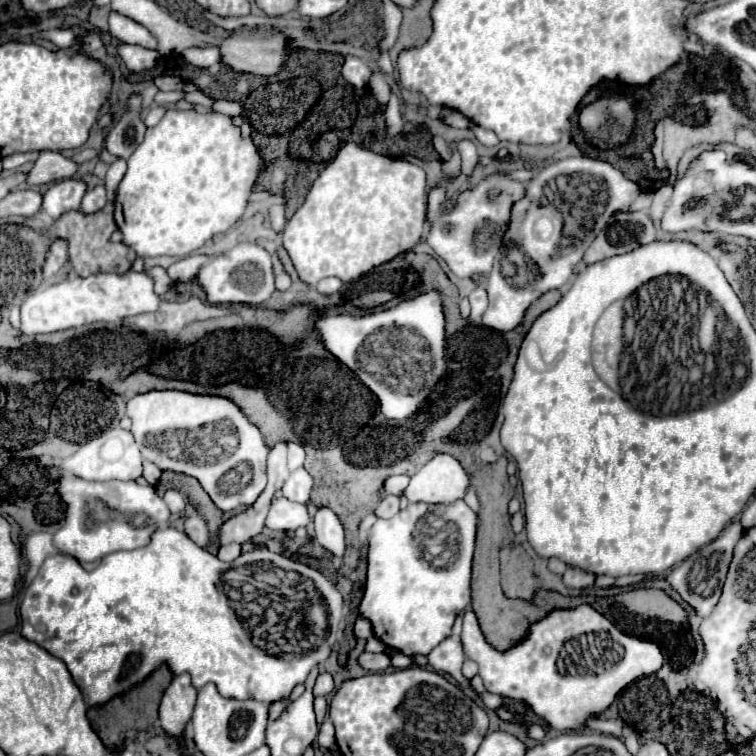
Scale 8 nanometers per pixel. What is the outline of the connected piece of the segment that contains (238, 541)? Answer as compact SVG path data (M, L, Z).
M265 490L253 506L249 506L245 512L233 516L231 520L223 522L223 526L219 530L223 562L235 560L241 554L241 544L257 538L263 532L263 522L265 522L267 510L271 506L271 496L273 494L267 494L267 490Z

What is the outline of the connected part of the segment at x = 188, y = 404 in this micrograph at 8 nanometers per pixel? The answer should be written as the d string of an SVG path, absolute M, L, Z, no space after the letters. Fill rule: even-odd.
M173 390L147 392L127 402L127 416L131 418L131 432L143 458L153 462L159 470L197 478L221 512L247 506L247 478L249 504L253 504L263 492L267 482L265 460L269 448L265 446L261 432L231 400L217 396L189 396L189 392Z

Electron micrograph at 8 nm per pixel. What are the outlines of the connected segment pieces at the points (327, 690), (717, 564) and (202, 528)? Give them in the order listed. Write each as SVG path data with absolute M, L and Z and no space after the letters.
M321 672L319 678L317 678L317 682L315 682L315 688L313 688L315 696L327 696L327 694L331 694L333 690L335 690L333 676L331 676L329 672Z
M731 522L717 540L705 544L701 550L697 550L693 556L689 556L685 562L681 562L679 566L675 566L665 580L669 582L669 586L681 594L681 598L695 610L697 616L705 618L717 604L719 596L721 596L721 588L725 582L725 572L729 568L729 560L733 558L733 548L737 544L737 540L741 538L743 526L739 522Z
M201 516L185 518L185 534L199 546L207 546L209 544L209 532L207 532L205 520Z

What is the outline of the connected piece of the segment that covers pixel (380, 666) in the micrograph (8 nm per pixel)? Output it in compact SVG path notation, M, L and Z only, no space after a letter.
M365 652L361 658L359 658L361 666L371 670L371 672L385 672L387 668L391 668L391 658L383 652L383 654L371 654L371 652Z

